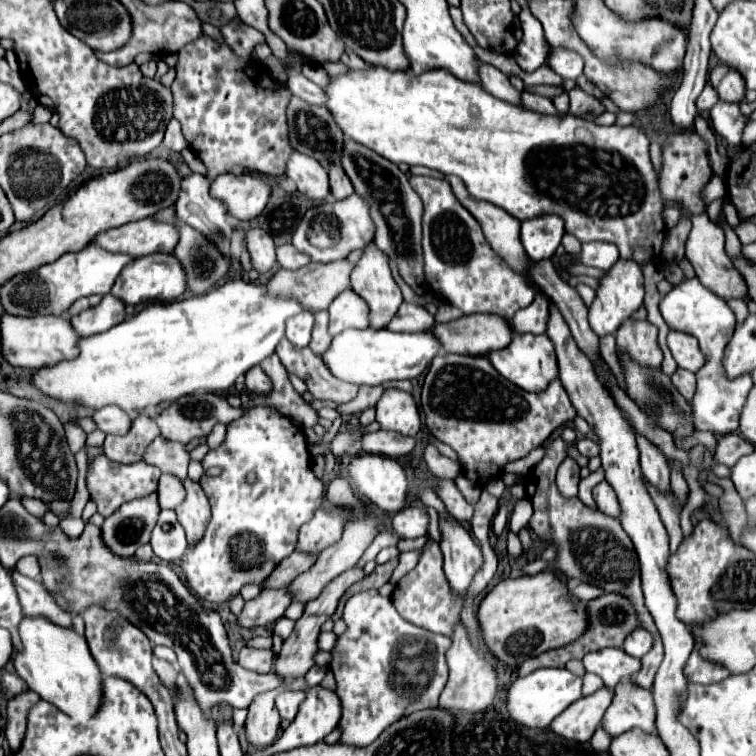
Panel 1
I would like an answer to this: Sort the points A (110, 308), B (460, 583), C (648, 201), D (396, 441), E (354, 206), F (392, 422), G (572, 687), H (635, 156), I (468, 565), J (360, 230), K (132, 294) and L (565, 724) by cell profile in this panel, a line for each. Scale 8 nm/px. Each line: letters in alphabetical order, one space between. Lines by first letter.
A
B I
C H
D
E J
F
G
K
L

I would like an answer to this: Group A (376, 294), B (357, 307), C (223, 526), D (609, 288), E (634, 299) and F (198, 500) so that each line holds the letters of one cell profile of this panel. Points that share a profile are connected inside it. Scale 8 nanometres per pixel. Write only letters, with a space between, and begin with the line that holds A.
A
B
C
D E
F

